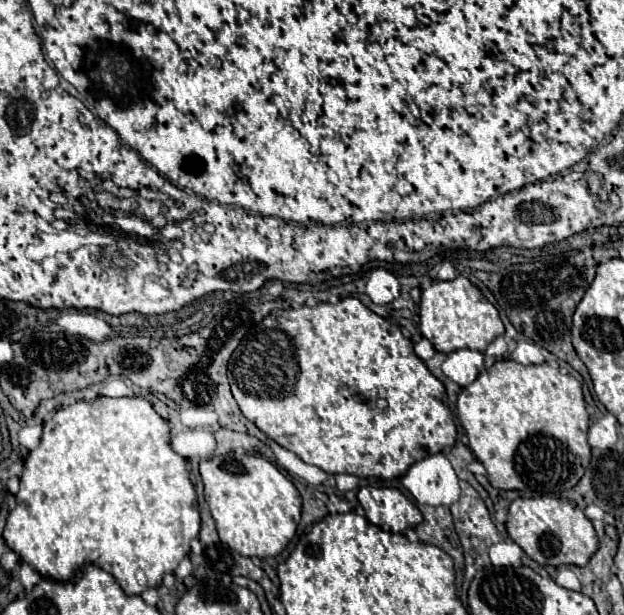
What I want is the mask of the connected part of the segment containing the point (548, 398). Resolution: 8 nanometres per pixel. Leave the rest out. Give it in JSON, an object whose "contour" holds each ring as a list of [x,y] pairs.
{"contour":[[[502,359],[502,361],[496,361],[490,369],[486,369],[484,373],[480,373],[476,377],[474,383],[470,383],[468,387],[464,387],[458,395],[458,419],[462,423],[462,427],[466,429],[466,437],[468,437],[468,443],[470,443],[470,449],[474,453],[474,457],[486,467],[488,471],[488,481],[492,487],[496,489],[518,489],[518,491],[524,491],[524,489],[530,489],[530,491],[536,491],[540,495],[560,495],[568,489],[572,489],[584,475],[588,463],[590,463],[590,445],[586,441],[586,433],[588,433],[588,411],[586,411],[586,403],[584,403],[584,395],[582,395],[582,387],[580,383],[572,377],[572,375],[566,375],[566,373],[560,373],[558,369],[550,367],[548,363],[542,363],[542,365],[520,365],[512,359]]]}

